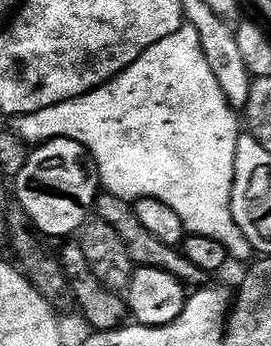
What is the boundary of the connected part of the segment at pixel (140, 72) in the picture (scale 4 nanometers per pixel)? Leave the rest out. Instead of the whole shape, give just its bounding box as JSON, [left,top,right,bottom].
[17,22,253,260]

